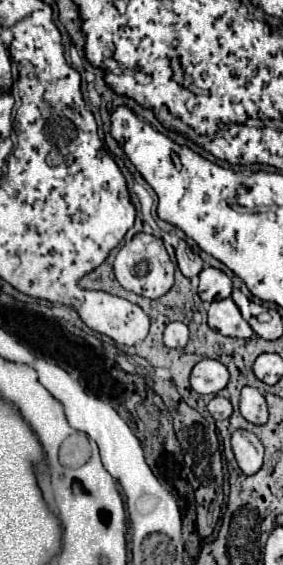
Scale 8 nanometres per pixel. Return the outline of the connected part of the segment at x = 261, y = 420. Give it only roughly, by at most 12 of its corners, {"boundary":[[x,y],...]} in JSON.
{"boundary":[[245,386],[239,396],[239,410],[253,424],[267,422],[263,394]]}

